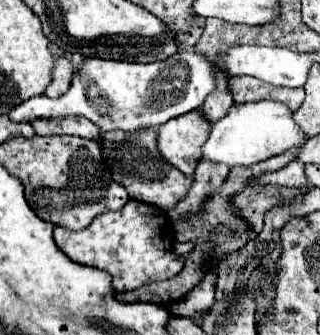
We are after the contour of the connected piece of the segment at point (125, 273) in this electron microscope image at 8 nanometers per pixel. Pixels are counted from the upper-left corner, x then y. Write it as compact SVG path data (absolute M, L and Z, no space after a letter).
M130 199L120 211L104 211L104 213L96 215L96 219L86 229L70 231L64 227L56 227L54 229L54 241L72 261L108 271L112 275L112 285L118 293L138 289L146 283L172 279L184 267L184 257L178 257L172 249L172 245L174 245L174 223L168 217L168 213L162 209L156 209L152 205L146 205L142 201L136 201L136 199Z

